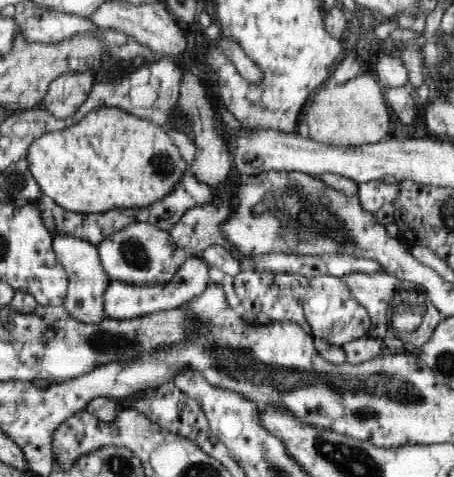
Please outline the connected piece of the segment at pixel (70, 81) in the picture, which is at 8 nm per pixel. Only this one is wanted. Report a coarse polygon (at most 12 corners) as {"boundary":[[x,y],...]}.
{"boundary":[[90,74],[60,75],[41,107],[56,119],[72,118],[88,99]]}

